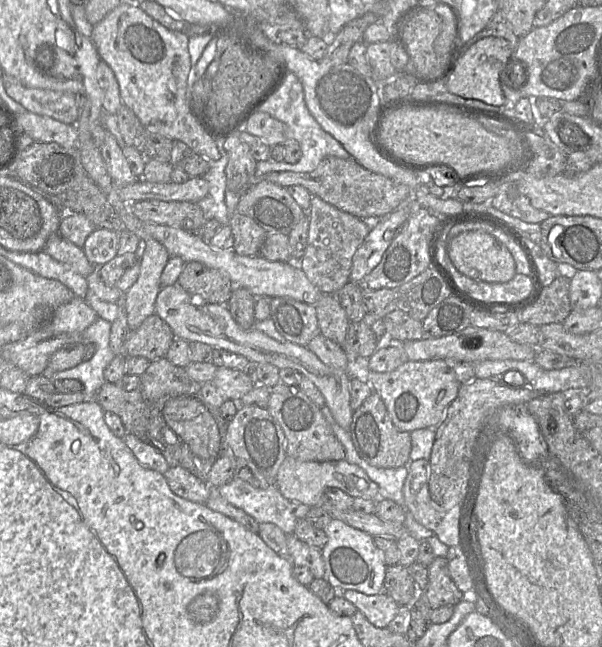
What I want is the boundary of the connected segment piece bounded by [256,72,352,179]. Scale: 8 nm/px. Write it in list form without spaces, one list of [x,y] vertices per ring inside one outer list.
[[[292,72],[284,75],[276,91],[263,103],[259,110],[281,121],[286,126],[286,140],[294,139],[301,147],[302,156],[295,163],[276,162],[273,160],[259,161],[256,164],[256,179],[263,178],[269,173],[280,171],[311,172],[326,157],[334,156],[342,159],[352,158],[339,141],[326,132],[309,111],[304,96],[304,89],[299,78]]]

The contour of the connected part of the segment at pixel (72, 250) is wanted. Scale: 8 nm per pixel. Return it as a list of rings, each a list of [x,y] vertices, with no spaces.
[[[59,233],[52,234],[47,239],[43,250],[84,277],[87,277],[96,268],[89,262],[82,247],[64,239]]]

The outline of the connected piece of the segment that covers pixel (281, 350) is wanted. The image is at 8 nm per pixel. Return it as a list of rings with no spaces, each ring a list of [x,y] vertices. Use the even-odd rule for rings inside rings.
[[[178,284],[162,287],[155,302],[155,314],[164,320],[175,337],[190,342],[202,342],[212,348],[221,348],[246,357],[252,364],[269,363],[279,369],[290,368],[307,377],[318,388],[325,399],[335,421],[349,430],[353,410],[350,407],[350,379],[348,371],[324,364],[307,346],[289,341],[278,342],[255,327],[241,328],[233,319],[228,307],[223,304],[205,302]]]

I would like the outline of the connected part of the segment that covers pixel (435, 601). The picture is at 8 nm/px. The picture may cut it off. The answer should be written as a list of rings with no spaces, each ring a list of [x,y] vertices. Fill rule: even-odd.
[[[436,557],[428,568],[428,585],[423,591],[432,610],[443,606],[455,606],[464,599],[464,594],[453,582],[446,557]]]

